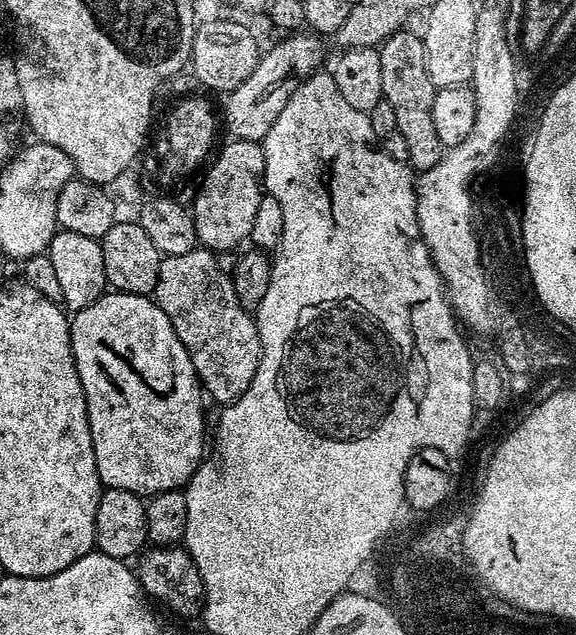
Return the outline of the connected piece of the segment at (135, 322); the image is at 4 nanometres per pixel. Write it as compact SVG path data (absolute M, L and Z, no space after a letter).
M105 293L86 309L75 312L71 316L70 326L72 329L72 352L78 369L78 377L82 381L82 393L86 397L90 437L94 445L94 461L101 484L105 488L126 489L141 497L151 497L165 489L183 488L188 480L197 474L196 466L200 463L200 453L204 449L204 413L200 409L202 385L192 364L192 358L188 356L188 350L182 345L182 341L178 341L178 337L170 325L170 317L166 317L166 313L162 313L155 298L147 295Z

